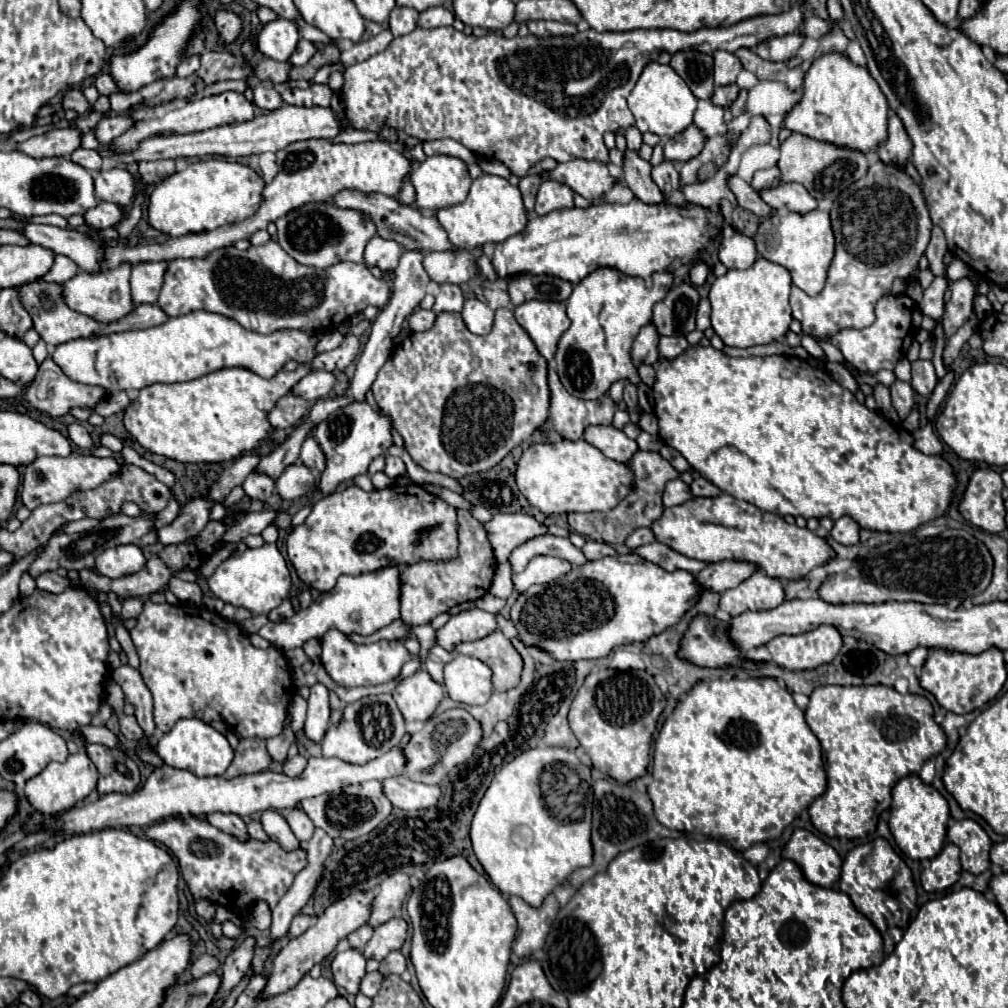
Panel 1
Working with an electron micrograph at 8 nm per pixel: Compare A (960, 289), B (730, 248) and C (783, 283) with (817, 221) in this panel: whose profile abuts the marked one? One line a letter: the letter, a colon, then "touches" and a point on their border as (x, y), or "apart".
A: apart
B: touches (755, 247)
C: touches (779, 265)

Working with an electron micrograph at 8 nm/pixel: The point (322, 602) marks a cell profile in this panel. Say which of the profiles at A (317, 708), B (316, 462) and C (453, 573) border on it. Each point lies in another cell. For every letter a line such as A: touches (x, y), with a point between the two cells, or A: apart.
A: apart
B: apart
C: touches (399, 592)

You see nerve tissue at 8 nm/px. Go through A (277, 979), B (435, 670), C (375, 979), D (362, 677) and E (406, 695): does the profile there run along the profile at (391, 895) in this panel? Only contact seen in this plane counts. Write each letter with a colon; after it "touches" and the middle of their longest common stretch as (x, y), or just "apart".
A: touches (370, 909)
B: apart
C: apart
D: apart
E: apart

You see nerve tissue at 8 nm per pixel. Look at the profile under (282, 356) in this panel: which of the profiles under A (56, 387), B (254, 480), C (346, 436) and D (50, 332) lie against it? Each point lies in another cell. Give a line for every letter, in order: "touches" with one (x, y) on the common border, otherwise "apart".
A: touches (74, 380)
B: apart
C: apart
D: touches (75, 339)

